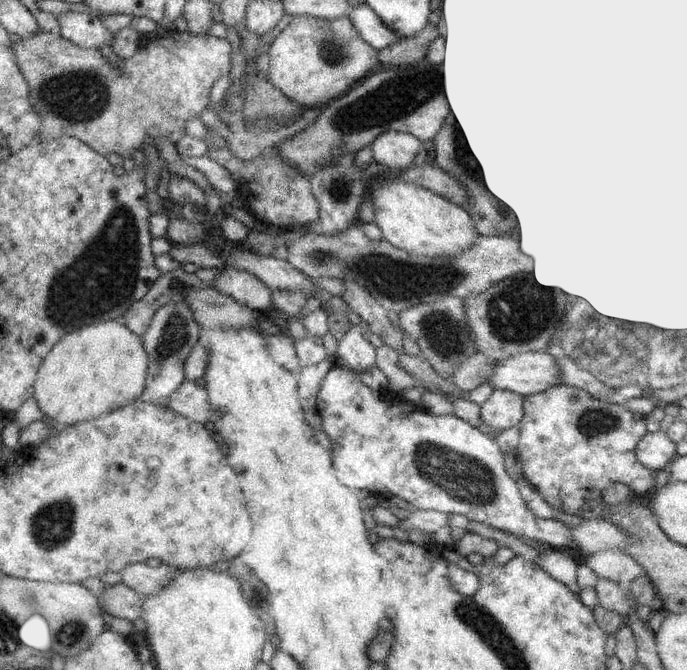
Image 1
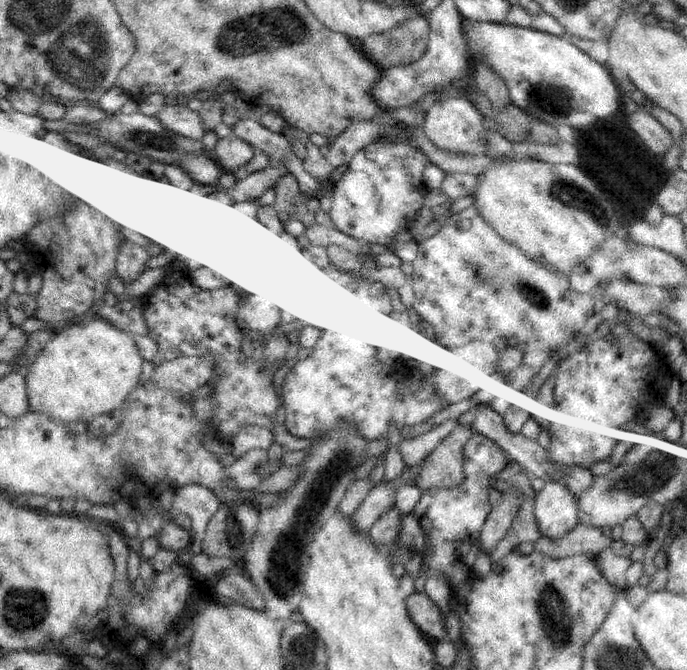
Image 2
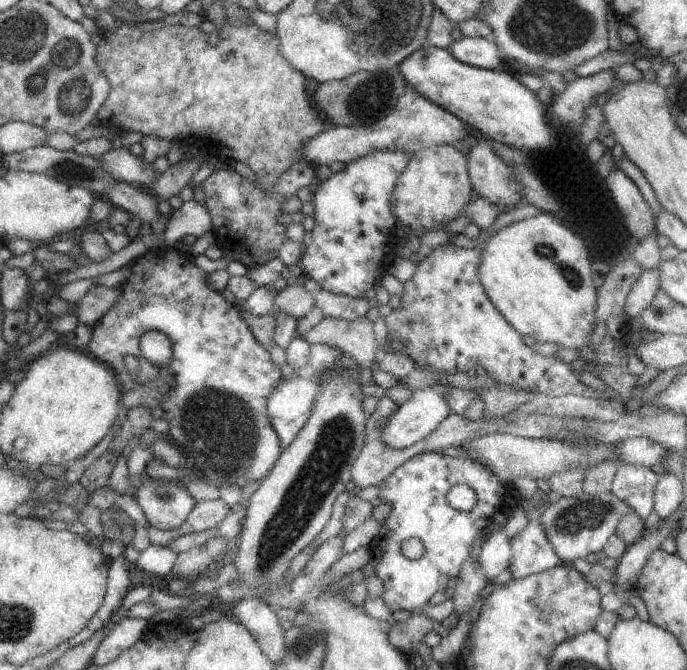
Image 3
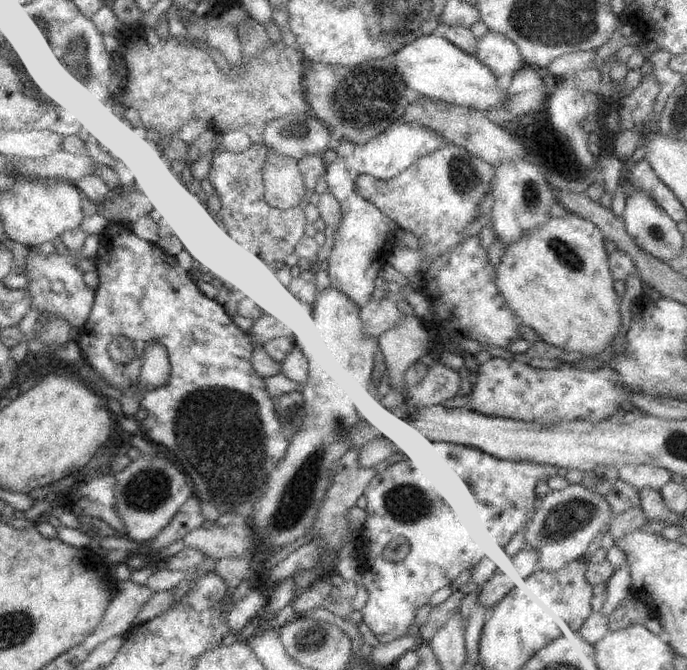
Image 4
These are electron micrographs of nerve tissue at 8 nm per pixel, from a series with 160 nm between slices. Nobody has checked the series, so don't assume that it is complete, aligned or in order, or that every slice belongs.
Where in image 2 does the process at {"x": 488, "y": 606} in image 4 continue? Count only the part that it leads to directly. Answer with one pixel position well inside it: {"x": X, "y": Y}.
{"x": 556, "y": 510}

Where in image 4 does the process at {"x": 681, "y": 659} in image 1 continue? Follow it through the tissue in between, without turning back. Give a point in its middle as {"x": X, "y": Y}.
{"x": 632, "y": 662}

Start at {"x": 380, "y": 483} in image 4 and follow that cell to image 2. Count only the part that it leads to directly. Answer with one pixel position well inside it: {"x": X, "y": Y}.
{"x": 445, "y": 517}

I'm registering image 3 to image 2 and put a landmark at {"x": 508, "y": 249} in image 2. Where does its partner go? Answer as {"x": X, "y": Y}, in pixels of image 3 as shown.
{"x": 481, "y": 299}

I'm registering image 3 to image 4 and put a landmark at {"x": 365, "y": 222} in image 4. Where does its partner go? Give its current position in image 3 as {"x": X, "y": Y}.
{"x": 359, "y": 227}

